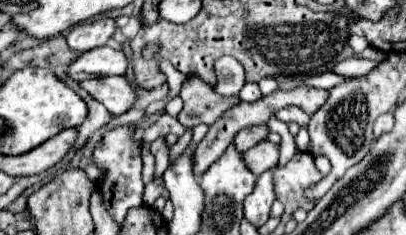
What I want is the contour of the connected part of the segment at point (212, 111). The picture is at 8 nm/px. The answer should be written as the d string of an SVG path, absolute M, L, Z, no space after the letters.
M191 76L183 82L181 88L181 98L185 102L181 114L177 116L177 120L186 128L193 128L197 124L211 124L219 118L219 114L223 114L223 110L227 106L237 104L237 96L219 96L213 92L213 88L209 84L205 84L203 80Z

